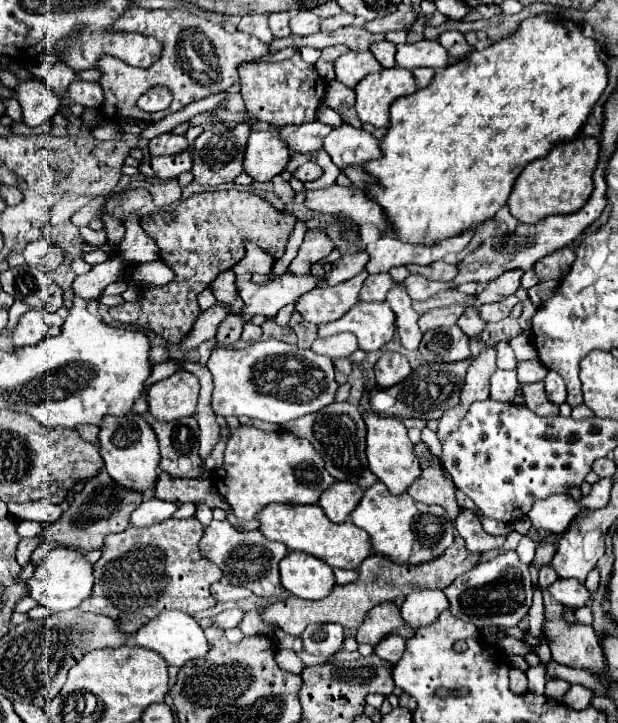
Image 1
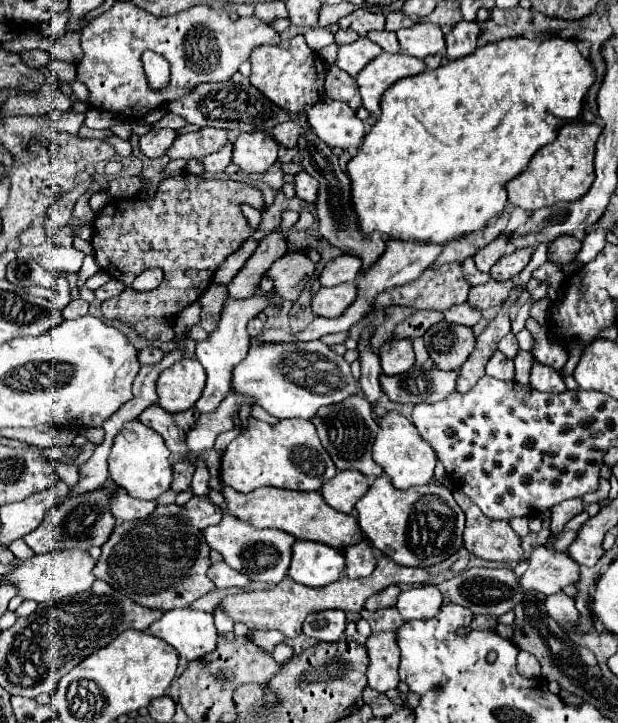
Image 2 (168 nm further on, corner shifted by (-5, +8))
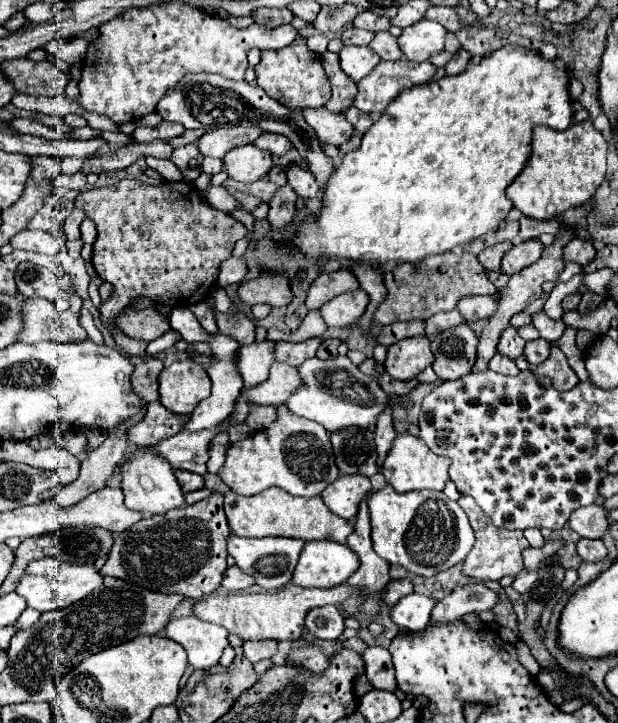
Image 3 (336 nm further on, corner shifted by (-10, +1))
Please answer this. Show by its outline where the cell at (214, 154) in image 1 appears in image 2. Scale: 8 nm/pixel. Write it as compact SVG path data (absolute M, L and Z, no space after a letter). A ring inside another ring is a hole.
M231 142L225 144L219 152L215 154L209 154L203 158L203 166L207 172L223 172L227 164L231 164Z

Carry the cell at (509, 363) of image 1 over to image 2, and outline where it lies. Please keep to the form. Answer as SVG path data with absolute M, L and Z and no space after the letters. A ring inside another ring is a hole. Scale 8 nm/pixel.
M509 332L507 336L503 336L503 340L499 340L499 350L501 350L507 358L513 358L513 356L519 352L519 344L517 344L513 332Z

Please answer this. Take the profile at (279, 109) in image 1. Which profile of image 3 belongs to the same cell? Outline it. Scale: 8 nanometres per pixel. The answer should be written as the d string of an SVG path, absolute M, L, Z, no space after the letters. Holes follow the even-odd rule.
M300 35L284 49L262 51L262 59L256 65L256 81L272 99L298 111L306 107L324 107L330 99L330 81L320 63L320 55L310 51L306 39Z

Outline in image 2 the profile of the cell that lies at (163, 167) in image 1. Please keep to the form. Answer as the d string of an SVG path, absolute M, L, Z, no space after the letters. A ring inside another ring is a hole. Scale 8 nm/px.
M199 128L191 134L179 134L171 148L167 150L169 158L185 158L185 160L203 160L207 154L217 152L223 144L229 142L229 132L221 128Z

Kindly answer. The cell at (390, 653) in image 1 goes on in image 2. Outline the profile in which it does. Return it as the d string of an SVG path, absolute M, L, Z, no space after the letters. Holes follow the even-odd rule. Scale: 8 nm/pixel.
M395 632L371 634L365 642L369 654L367 684L377 692L387 692L399 684L399 646L395 642Z

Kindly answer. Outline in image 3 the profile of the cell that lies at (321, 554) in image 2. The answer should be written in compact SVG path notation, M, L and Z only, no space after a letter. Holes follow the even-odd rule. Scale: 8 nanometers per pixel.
M308 541L300 553L292 583L300 587L336 587L358 567L356 553L342 543Z

